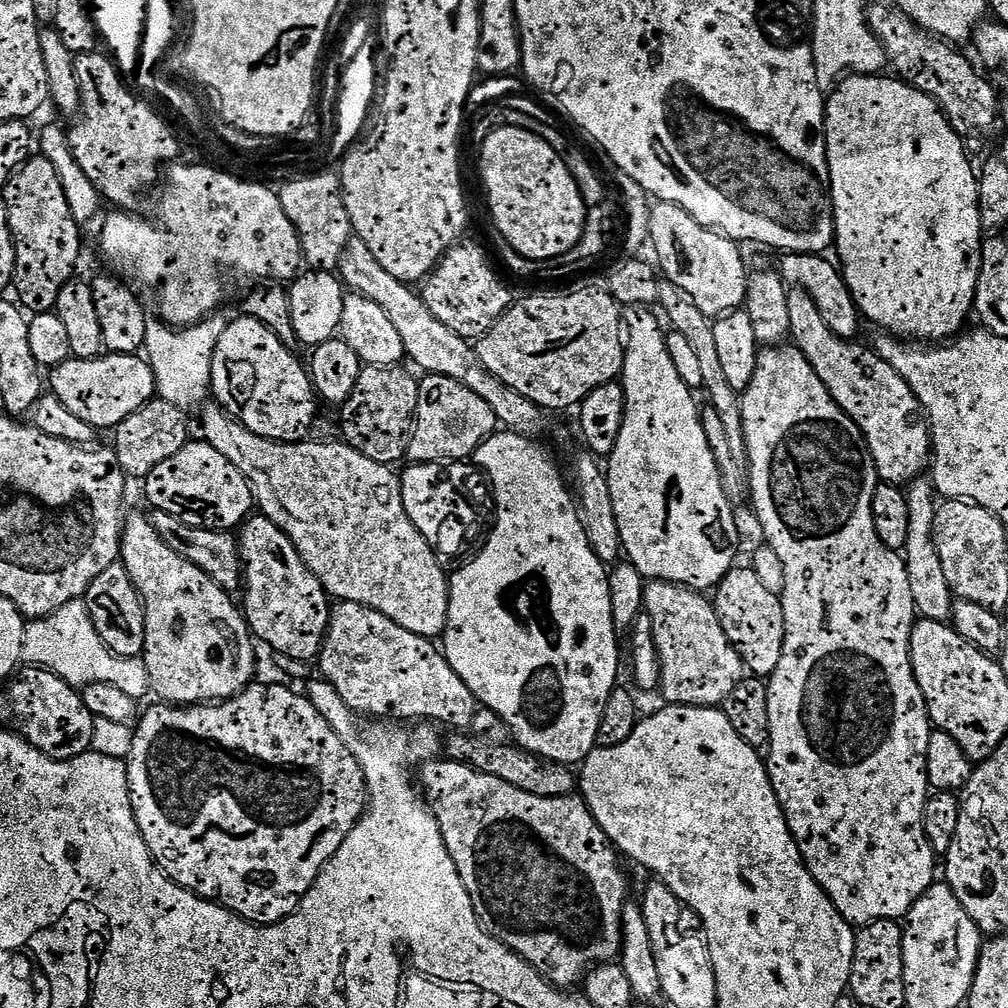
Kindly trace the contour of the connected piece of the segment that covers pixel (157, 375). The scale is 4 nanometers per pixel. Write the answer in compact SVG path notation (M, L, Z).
M213 314L204 320L199 320L189 328L170 328L163 320L156 318L151 321L146 330L145 345L148 350L166 356L167 360L181 368L176 374L166 372L161 369L153 369L154 378L157 383L157 391L168 404L173 404L181 412L191 413L191 408L199 409L205 403L204 399L209 399L210 390L204 387L204 380L212 382L212 359L214 350L218 346L218 338L226 330L230 323L229 317Z

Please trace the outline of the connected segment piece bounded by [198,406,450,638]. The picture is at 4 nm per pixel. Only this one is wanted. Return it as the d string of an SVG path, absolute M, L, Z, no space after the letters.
M216 406L216 414L222 422L216 422L214 434L214 418L208 422L206 414L199 413L203 439L248 479L255 507L290 538L304 559L304 565L320 579L320 585L329 597L378 610L378 614L386 614L390 622L398 622L402 630L410 630L410 634L436 638L443 633L450 580L446 572L444 576L445 565L440 557L406 514L400 476L392 473L389 465L374 462L343 442L304 444L308 442L267 440L246 430L219 406Z

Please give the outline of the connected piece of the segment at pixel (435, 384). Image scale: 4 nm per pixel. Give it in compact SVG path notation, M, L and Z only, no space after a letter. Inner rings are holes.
M425 375L419 381L418 406L416 418L412 421L412 435L408 437L407 459L415 463L434 463L439 465L442 460L465 460L471 457L476 447L487 440L497 431L498 421L496 415L474 390L462 386L462 382L454 382L454 378L445 376Z

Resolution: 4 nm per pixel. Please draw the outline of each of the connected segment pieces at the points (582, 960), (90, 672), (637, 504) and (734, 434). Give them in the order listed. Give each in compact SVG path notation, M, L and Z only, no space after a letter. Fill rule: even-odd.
M457 764L444 768L443 765L436 765L431 771L422 774L422 781L428 788L435 784L445 784L448 787L448 804L445 808L435 809L434 815L440 822L440 831L444 834L444 845L448 848L450 858L454 858L454 866L462 878L462 886L466 886L466 894L470 894L470 902L474 906L474 914L478 918L480 928L486 930L494 939L501 940L511 952L516 952L535 968L541 976L547 978L557 986L572 990L583 981L586 973L593 966L607 964L615 961L621 951L621 920L623 908L628 896L628 884L624 881L624 874L620 870L618 853L610 843L608 835L598 826L598 822L592 817L592 812L579 795L559 796L558 798L538 798L538 794L526 794L526 790L518 790L518 786L510 786L498 778L494 778L485 772L476 772L466 764ZM492 892L500 896L500 900L492 900Z
M83 599L68 600L55 612L33 619L24 625L23 659L29 665L48 668L66 683L80 690L90 684L113 684L134 702L149 695L148 671L143 659L134 656L117 656L104 645Z
M644 306L628 308L622 316L626 329L622 371L624 421L614 450L606 460L606 479L620 531L620 546L627 563L633 564L649 581L662 580L665 584L683 584L693 590L712 590L736 562L734 504L724 493L724 484L720 481L722 469L706 442L700 408L692 397L695 396L693 389L678 378L674 362L670 362L665 329L660 329L657 313L648 310Z
M664 282L664 285L657 290L656 296L660 299L659 311L668 315L671 331L682 334L682 338L686 338L686 342L690 342L691 349L694 350L695 357L698 358L699 366L702 370L702 389L703 395L706 394L707 403L714 406L714 410L718 410L719 417L722 418L722 426L726 426L726 438L730 438L730 454L733 461L739 462L745 459L742 440L742 429L740 426L740 396L730 386L730 382L726 382L726 374L722 371L722 362L718 362L718 349L714 343L714 332L712 330L713 321L702 310L698 310L696 303L679 288L676 288L670 282Z

